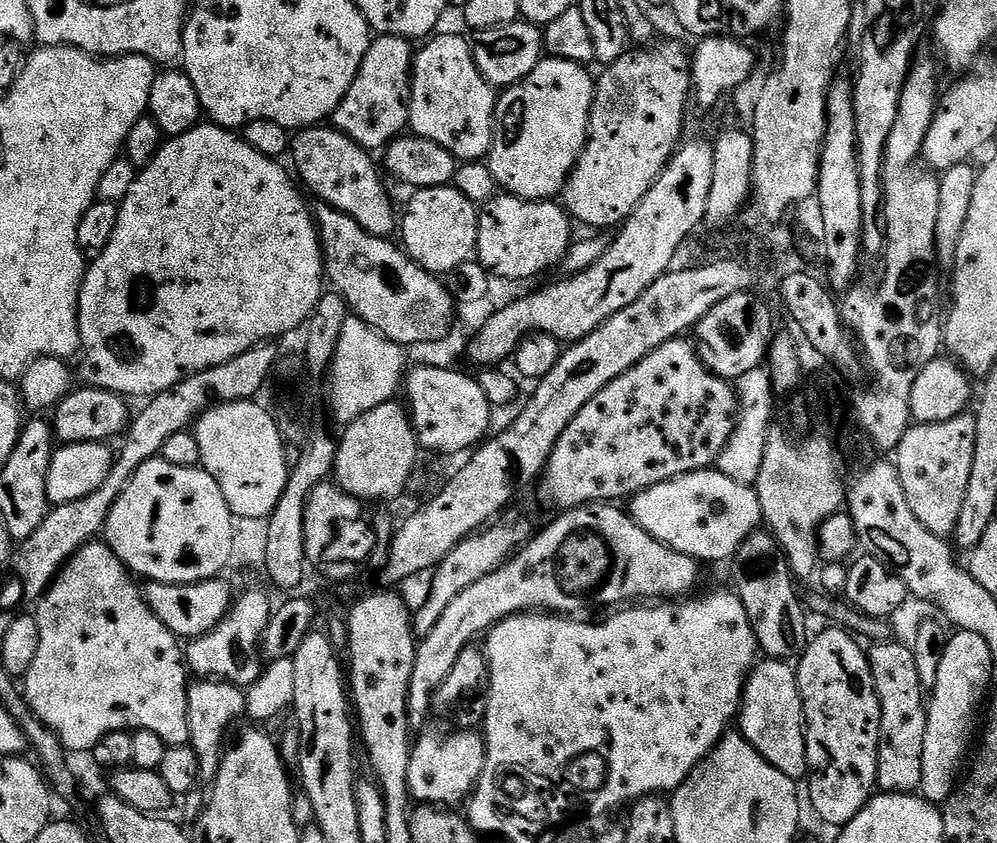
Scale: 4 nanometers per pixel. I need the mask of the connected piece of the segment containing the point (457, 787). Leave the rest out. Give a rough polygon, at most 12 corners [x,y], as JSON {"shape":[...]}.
{"shape":[[476,730],[412,746],[408,794],[424,806],[467,801],[484,773]]}

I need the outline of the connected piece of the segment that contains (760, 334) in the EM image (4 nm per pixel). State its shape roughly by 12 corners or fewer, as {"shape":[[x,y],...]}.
{"shape":[[739,292],[698,321],[700,361],[729,382],[761,367],[778,332]]}

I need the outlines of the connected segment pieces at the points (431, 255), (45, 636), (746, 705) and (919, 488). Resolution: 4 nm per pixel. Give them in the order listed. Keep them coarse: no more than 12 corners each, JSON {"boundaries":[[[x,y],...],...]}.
{"boundaries":[[[421,188],[403,209],[403,251],[433,274],[473,259],[477,205]],[[107,543],[35,609],[22,677],[69,753],[189,743],[186,656]],[[764,658],[744,684],[738,731],[790,779],[808,775],[791,663]],[[976,417],[913,423],[894,463],[930,534],[955,533]]]}

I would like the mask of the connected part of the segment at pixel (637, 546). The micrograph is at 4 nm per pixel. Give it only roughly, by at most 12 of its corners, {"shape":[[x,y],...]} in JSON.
{"shape":[[620,506],[559,513],[416,646],[420,728],[507,616],[672,602],[701,565]]}

